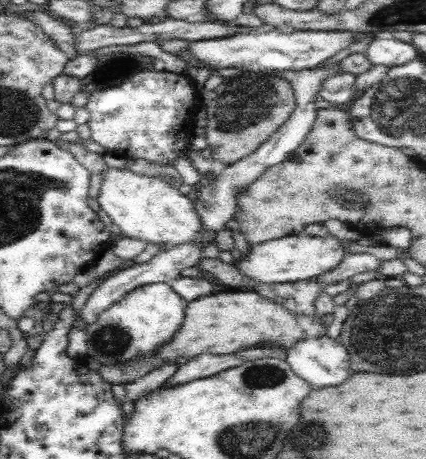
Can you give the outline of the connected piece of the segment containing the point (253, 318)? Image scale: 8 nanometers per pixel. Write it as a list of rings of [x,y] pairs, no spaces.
[[[231,290],[219,292],[211,295],[203,295],[197,297],[193,301],[185,303],[183,311],[183,321],[179,325],[174,335],[170,337],[169,343],[163,343],[157,349],[154,356],[147,356],[146,359],[132,360],[129,364],[105,366],[101,364],[96,370],[99,375],[110,384],[128,384],[137,381],[139,378],[145,377],[154,369],[163,365],[183,366],[185,363],[191,363],[195,357],[210,353],[210,355],[226,355],[241,351],[241,347],[258,347],[262,344],[264,347],[279,347],[280,351],[289,350],[291,345],[307,338],[321,337],[326,334],[326,328],[321,324],[319,316],[292,314],[285,306],[280,306],[277,302],[267,300],[261,297],[255,290],[239,291]]]

